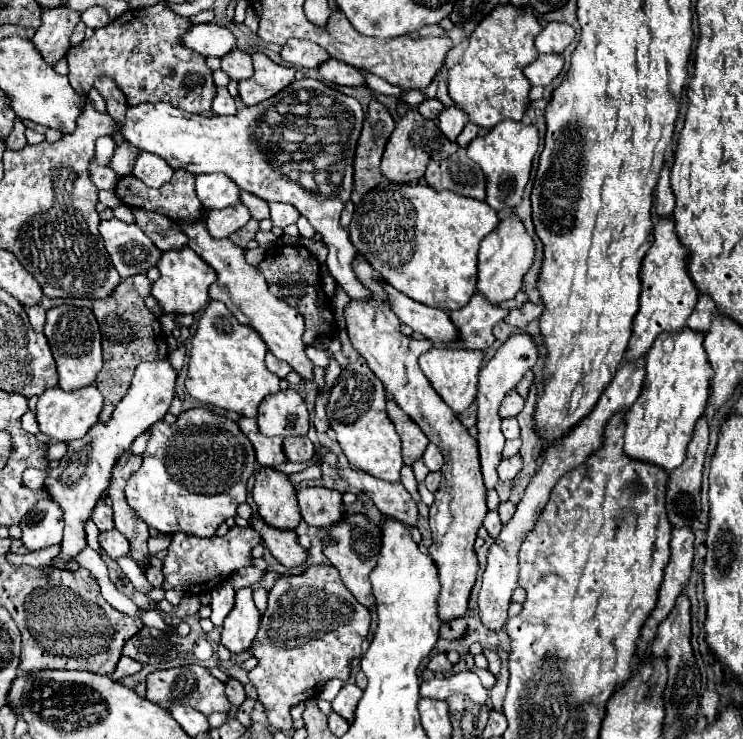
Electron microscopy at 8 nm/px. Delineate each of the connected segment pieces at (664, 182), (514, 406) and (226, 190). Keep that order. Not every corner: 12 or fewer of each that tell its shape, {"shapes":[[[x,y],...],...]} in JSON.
{"shapes":[[[662,168],[656,190],[656,216],[672,216],[670,172]],[[512,390],[498,408],[500,418],[512,418],[522,410],[524,398]],[[224,174],[196,176],[206,210],[228,208],[240,190]]]}

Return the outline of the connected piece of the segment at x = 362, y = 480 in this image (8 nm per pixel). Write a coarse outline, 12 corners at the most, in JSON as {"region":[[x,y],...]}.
{"region":[[350,468],[340,476],[384,516],[418,526],[416,502],[400,482]]}

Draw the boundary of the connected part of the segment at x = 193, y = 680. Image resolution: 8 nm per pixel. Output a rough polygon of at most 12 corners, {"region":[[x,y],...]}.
{"region":[[190,664],[156,670],[146,698],[162,708],[228,712],[224,682]]}

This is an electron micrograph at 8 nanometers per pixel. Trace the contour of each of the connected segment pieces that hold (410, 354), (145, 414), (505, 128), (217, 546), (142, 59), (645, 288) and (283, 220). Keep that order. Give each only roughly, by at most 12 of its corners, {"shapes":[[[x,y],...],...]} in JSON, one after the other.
{"shapes":[[[380,298],[346,330],[396,404],[442,454],[430,506],[440,620],[464,616],[488,512],[478,442],[430,386],[430,340]],[[136,366],[108,422],[68,442],[46,476],[64,510],[56,568],[86,546],[90,518],[132,442],[164,418],[176,370]],[[496,124],[468,158],[496,210],[522,200],[538,150],[534,124]],[[256,530],[174,534],[164,590],[214,590],[252,564]],[[166,2],[126,10],[66,56],[88,96],[108,76],[130,106],[212,108],[190,18]],[[674,220],[642,260],[628,360],[680,332],[698,300]],[[270,202],[270,220],[286,228],[296,224],[300,214],[284,202]]]}

